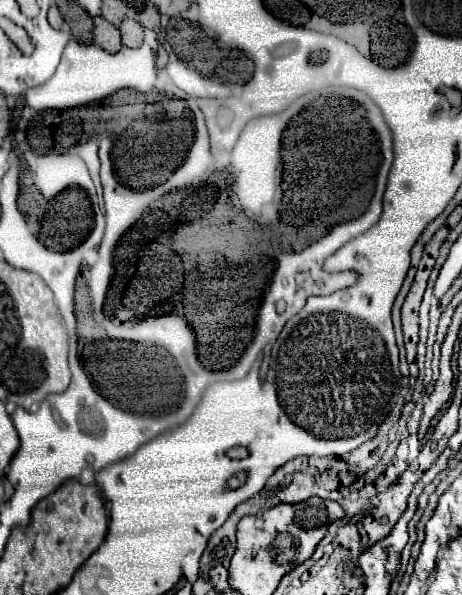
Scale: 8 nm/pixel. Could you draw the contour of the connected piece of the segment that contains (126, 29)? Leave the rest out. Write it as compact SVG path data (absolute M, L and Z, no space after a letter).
M126 18L126 20L120 24L120 34L122 34L122 44L124 44L124 46L128 46L128 48L138 48L138 46L142 46L144 28L142 28L136 20Z

